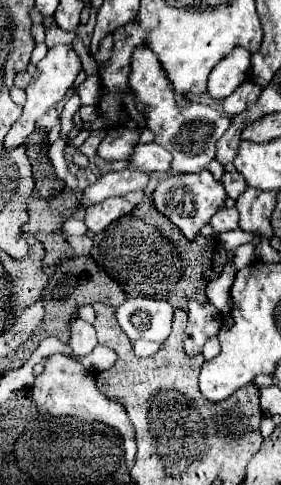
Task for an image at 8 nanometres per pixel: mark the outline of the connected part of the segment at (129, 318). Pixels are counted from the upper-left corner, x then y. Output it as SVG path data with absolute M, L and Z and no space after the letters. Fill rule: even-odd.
M133 298L117 308L117 320L131 340L165 342L171 332L173 306L165 300Z

